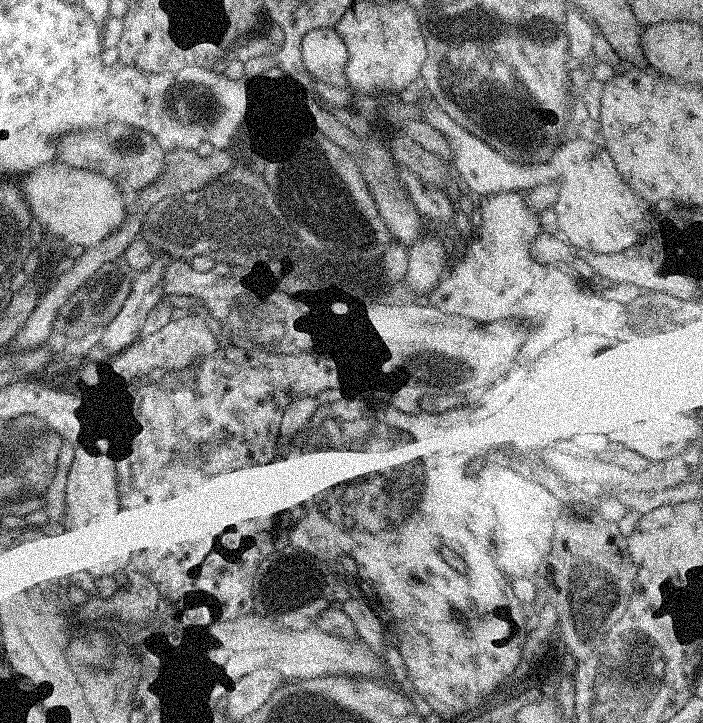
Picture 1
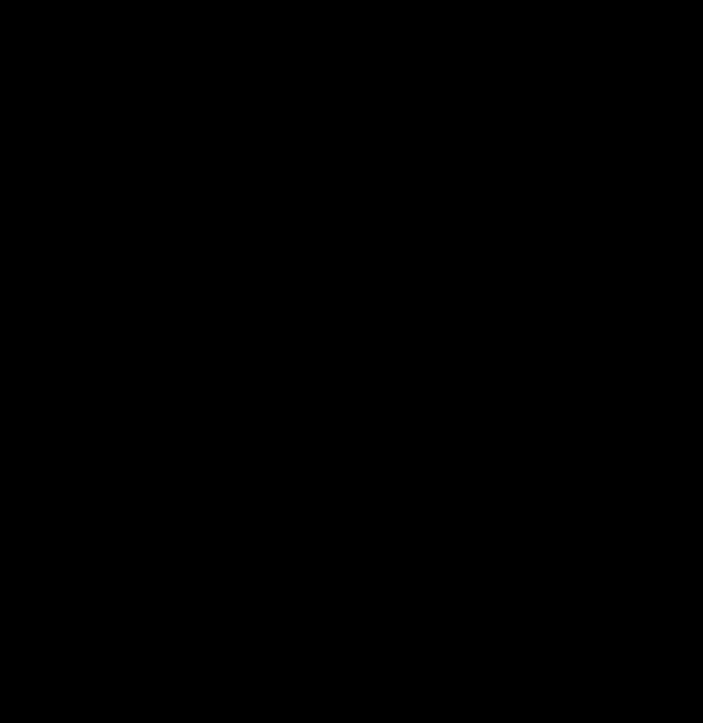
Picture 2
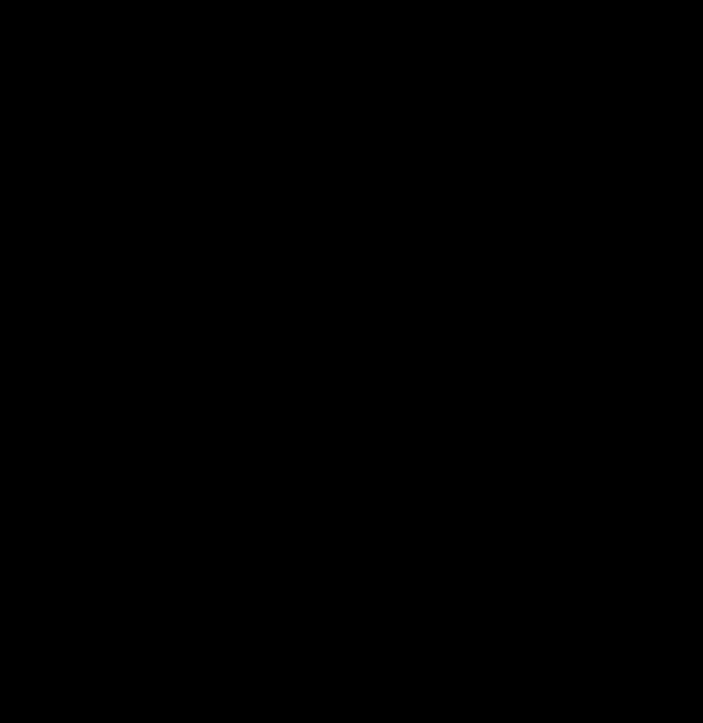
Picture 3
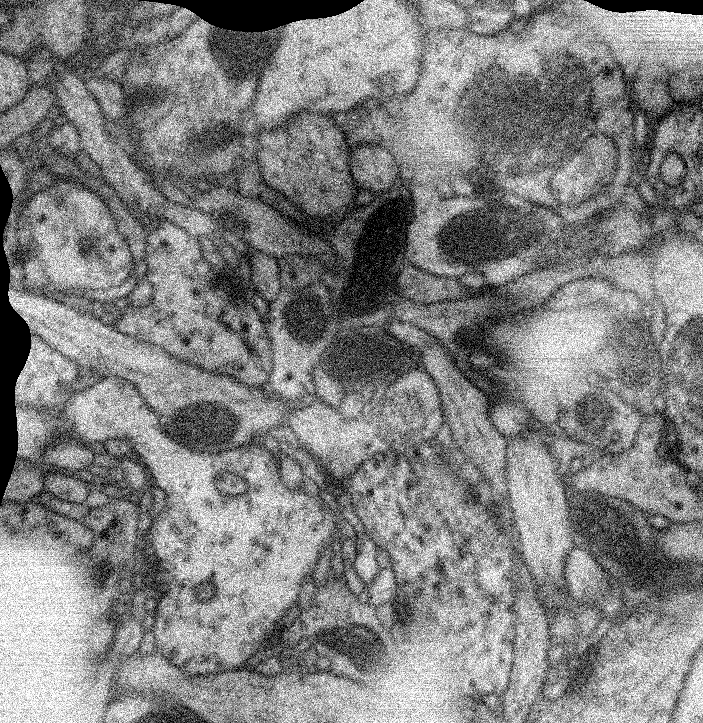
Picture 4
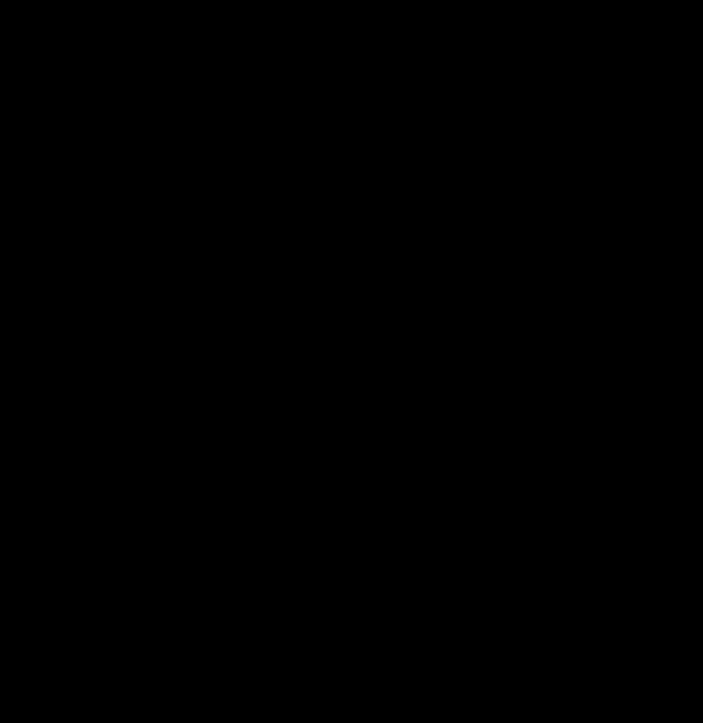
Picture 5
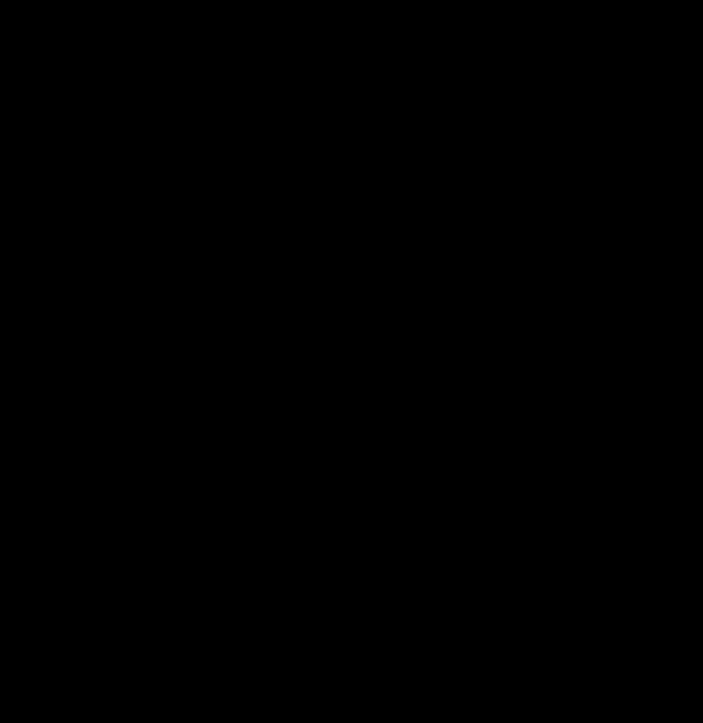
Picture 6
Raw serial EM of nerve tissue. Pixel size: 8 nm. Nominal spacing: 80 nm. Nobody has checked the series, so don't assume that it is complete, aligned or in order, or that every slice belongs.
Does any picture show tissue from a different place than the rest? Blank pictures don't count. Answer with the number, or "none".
none

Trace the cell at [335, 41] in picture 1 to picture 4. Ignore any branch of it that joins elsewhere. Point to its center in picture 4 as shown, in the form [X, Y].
[372, 169]

